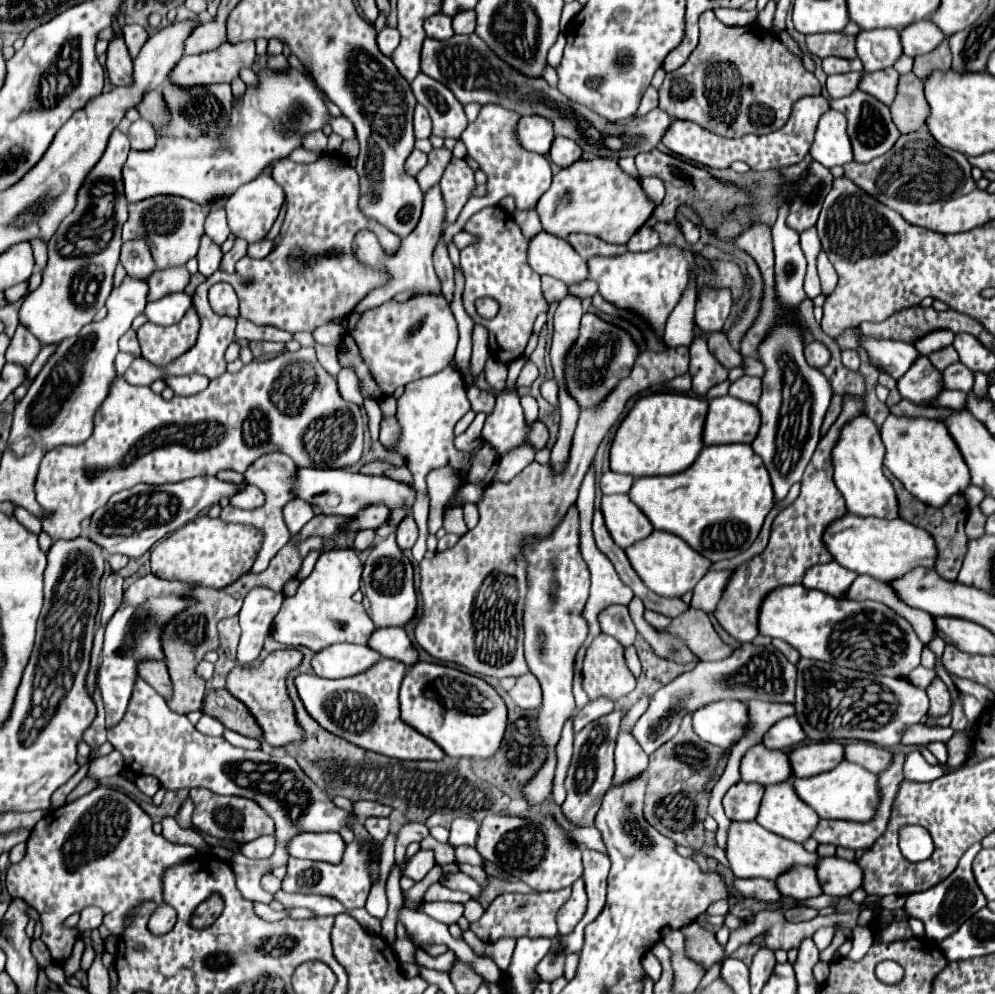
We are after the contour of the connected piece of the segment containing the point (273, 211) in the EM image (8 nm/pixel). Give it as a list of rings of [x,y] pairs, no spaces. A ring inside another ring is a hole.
[[[261,174],[257,176],[253,182],[241,186],[225,204],[227,210],[227,220],[229,220],[229,228],[237,238],[243,238],[247,242],[259,242],[265,238],[265,234],[271,230],[273,222],[279,216],[279,210],[285,202],[285,192],[283,188],[269,176],[269,174]]]

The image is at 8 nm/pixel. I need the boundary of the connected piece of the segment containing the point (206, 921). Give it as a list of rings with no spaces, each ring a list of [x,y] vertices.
[[[215,894],[215,896],[207,898],[203,904],[199,904],[199,908],[193,914],[191,924],[195,928],[207,928],[215,922],[215,918],[221,914],[221,910],[223,910],[223,900]]]

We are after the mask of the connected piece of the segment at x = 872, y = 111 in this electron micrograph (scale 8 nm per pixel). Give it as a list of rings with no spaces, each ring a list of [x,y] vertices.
[[[855,90],[853,94],[831,102],[831,108],[837,112],[843,112],[847,118],[847,134],[853,146],[853,160],[857,162],[869,162],[885,154],[889,148],[893,148],[893,144],[901,136],[891,122],[889,108],[883,102],[877,102],[877,98],[873,98],[871,94],[865,94],[861,90]]]

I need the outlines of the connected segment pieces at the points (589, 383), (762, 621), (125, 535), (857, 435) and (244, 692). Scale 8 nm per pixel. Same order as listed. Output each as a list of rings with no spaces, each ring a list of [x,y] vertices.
[[[583,314],[581,334],[565,360],[565,376],[571,396],[581,404],[581,408],[599,404],[617,386],[617,382],[629,374],[637,354],[639,350],[629,334],[603,322],[595,314]]]
[[[801,584],[793,586],[781,586],[777,590],[771,590],[765,600],[761,602],[759,610],[759,634],[769,636],[769,638],[781,638],[789,642],[793,648],[799,650],[803,658],[813,658],[813,660],[823,660],[831,662],[837,666],[853,668],[853,670],[863,670],[863,672],[873,672],[873,674],[885,674],[893,678],[907,678],[913,668],[921,664],[921,650],[923,644],[913,632],[911,624],[897,616],[891,608],[887,608],[881,602],[855,602],[855,600],[837,600],[835,596],[823,594],[819,590],[807,590]]]
[[[195,476],[185,482],[163,486],[137,484],[129,490],[117,492],[103,508],[95,510],[87,536],[91,542],[97,542],[97,546],[101,546],[105,554],[123,554],[129,558],[139,558],[157,540],[191,522],[207,506],[217,504],[225,496],[233,496],[235,488],[237,484],[221,482],[215,476]]]
[[[867,414],[855,416],[841,428],[839,440],[831,452],[831,462],[835,472],[835,486],[843,494],[849,512],[889,520],[897,518],[897,496],[891,482],[883,476],[883,456],[885,448],[879,436],[879,428]]]
[[[277,650],[277,652],[271,652],[259,666],[247,666],[247,668],[235,666],[227,674],[227,684],[225,684],[227,692],[247,706],[255,722],[261,724],[263,740],[275,748],[303,738],[303,730],[295,720],[293,704],[285,688],[287,672],[295,670],[299,664],[301,664],[301,654],[297,650]]]

